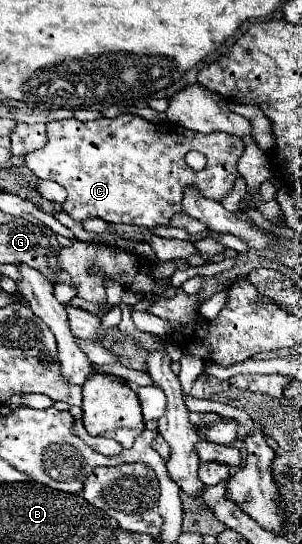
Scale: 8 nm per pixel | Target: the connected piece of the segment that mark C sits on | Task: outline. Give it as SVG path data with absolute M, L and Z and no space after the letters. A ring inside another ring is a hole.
M119 115L115 119L101 117L97 121L53 121L47 125L47 145L25 157L27 167L39 179L57 181L67 189L67 201L63 209L75 219L83 221L87 217L101 217L111 223L127 223L139 227L159 227L167 225L175 213L181 213L181 193L185 185L195 185L205 197L221 201L239 177L237 159L243 153L243 145L237 137L229 133L209 133L197 135L189 129L167 129L167 123L149 123L139 115ZM189 151L199 151L207 157L207 165L201 171L193 171L185 163Z

